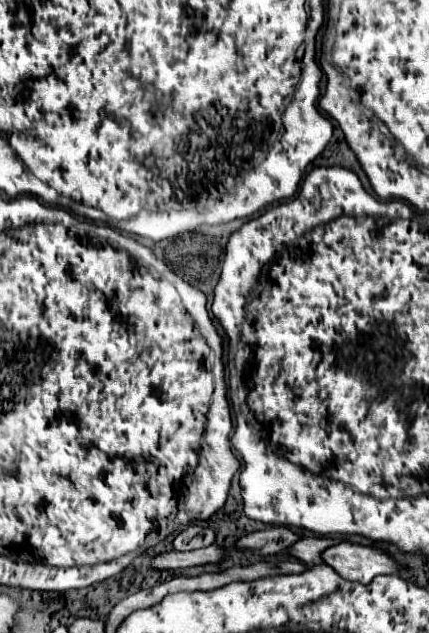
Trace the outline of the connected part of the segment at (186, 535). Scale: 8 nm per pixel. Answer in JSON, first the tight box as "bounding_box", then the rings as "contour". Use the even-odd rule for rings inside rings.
{"bounding_box":[173,525,215,551],"contour":[[[189,525],[173,539],[173,549],[175,551],[193,551],[193,549],[209,547],[213,541],[215,541],[213,529],[209,529],[205,525]]]}

